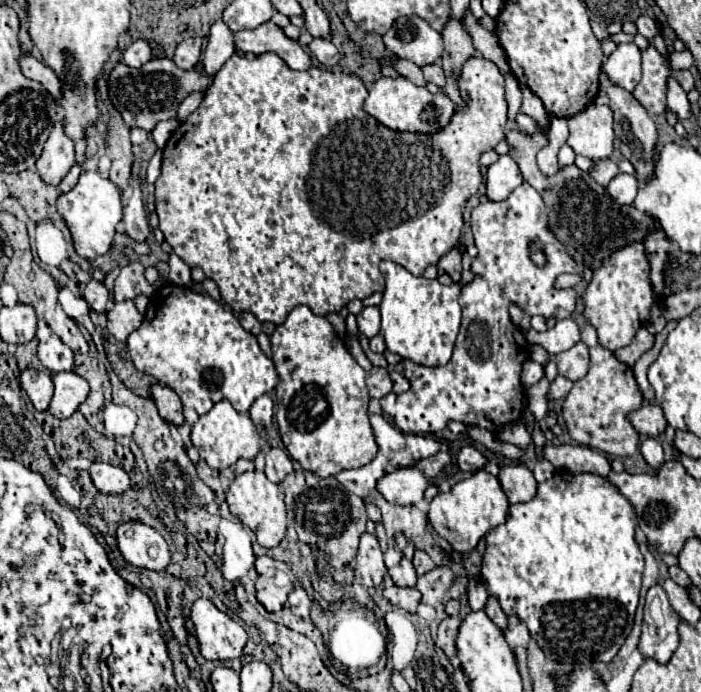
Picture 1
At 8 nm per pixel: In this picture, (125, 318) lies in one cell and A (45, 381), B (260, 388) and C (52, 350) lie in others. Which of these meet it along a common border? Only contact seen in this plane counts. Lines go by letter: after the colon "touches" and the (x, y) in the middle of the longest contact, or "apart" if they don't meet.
A: apart
B: touches (135, 329)
C: apart

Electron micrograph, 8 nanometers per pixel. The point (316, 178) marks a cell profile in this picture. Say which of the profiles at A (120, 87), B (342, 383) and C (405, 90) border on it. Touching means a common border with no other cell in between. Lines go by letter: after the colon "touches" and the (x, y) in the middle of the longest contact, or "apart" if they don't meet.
A: touches (208, 85)
B: touches (296, 306)
C: touches (400, 130)

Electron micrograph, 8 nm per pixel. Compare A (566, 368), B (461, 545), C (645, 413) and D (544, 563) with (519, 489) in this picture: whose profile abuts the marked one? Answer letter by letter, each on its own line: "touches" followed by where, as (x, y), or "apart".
A: apart
B: touches (502, 489)
C: apart
D: touches (528, 500)

